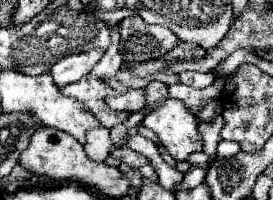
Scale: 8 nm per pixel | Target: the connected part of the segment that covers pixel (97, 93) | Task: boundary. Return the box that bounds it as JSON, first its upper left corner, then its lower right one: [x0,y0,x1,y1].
[61,75,129,127]

